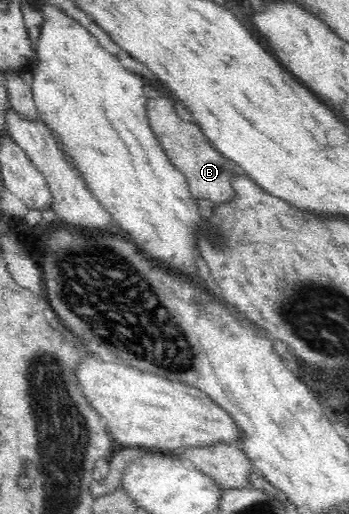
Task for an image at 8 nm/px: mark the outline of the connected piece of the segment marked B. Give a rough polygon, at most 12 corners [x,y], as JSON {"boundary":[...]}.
{"boundary":[[172,97],[147,98],[147,119],[195,199],[234,198],[244,169],[218,152]]}

